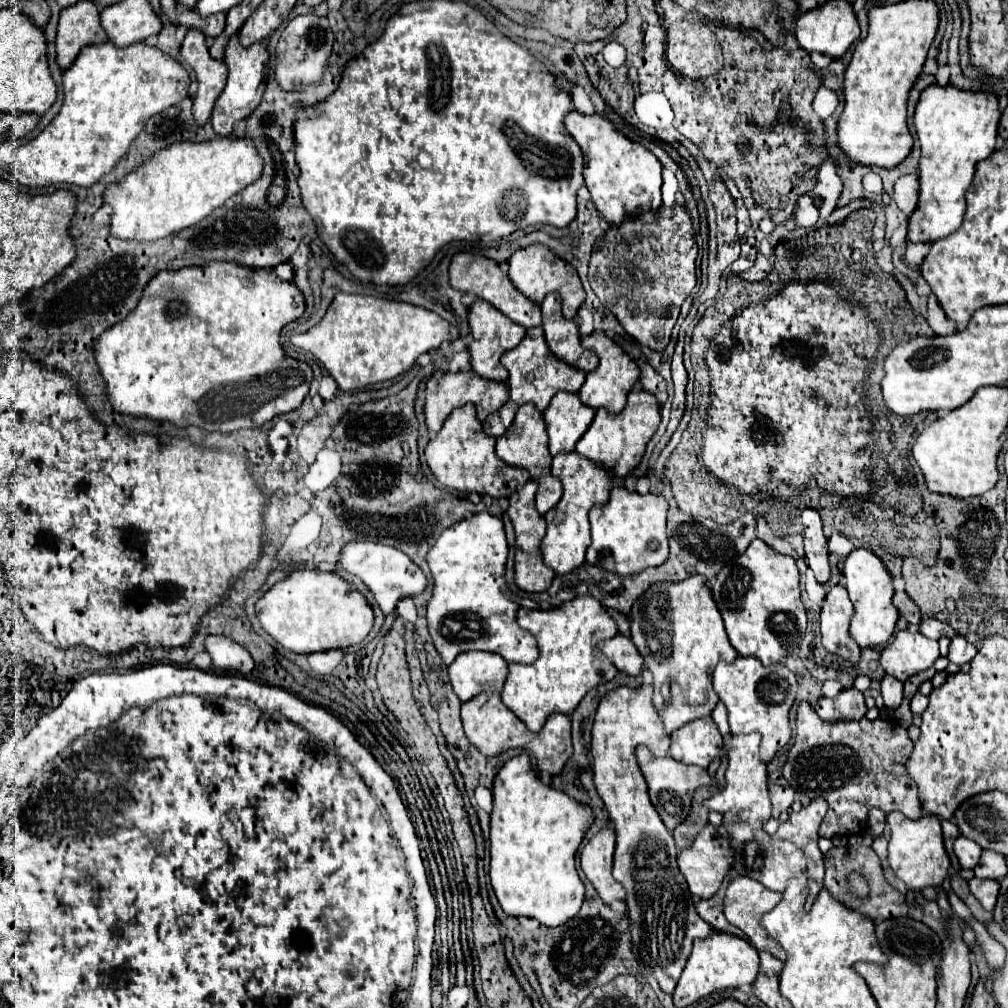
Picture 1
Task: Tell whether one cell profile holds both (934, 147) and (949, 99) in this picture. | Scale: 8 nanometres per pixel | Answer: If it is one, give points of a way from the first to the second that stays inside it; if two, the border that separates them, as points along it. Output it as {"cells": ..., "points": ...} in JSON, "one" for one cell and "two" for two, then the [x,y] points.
{"cells":"one","points":[[935,129]]}

